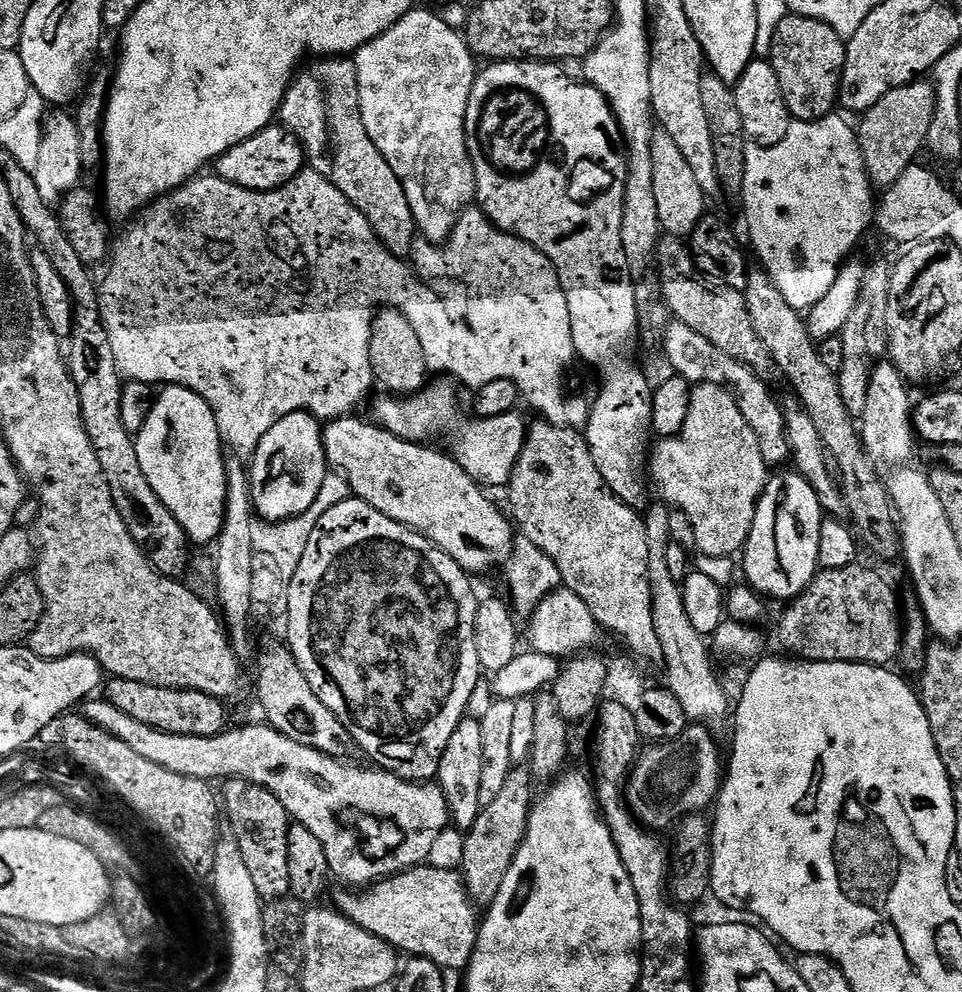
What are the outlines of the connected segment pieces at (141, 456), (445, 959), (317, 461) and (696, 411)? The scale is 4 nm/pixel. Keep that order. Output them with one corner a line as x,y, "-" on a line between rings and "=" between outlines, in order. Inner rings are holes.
175,383
164,390
153,399
150,418
134,438
138,466
142,466
154,494
184,527
189,541
211,545
224,525
228,502
226,444
220,438
214,410
201,396
=
417,866
396,876
381,878
363,890
344,890
334,901
335,907
358,927
382,938
409,957
425,956
442,970
467,969
476,948
477,905
468,897
468,888
459,871
=
311,411
286,414
258,442
250,461
252,507
261,520
293,520
301,516
322,490
322,482
330,473
328,452
324,449
324,430
321,421
311,416
=
698,384
692,389
692,398
690,400
690,414
686,416
686,426
677,436
664,438
659,441
660,445
655,445
654,451
650,456
650,480
653,485
660,487
660,492
665,501
671,502
675,507
686,512
690,523
694,526
694,535
697,539
695,551
701,556
713,556
723,561
727,556
743,553
744,544
748,540
750,534
750,526
754,526
754,514
756,507
760,501
760,495
763,494
764,488
768,485
770,479
770,466
762,458
762,450
758,450
758,438
754,434
754,430
750,430
750,426
746,422
746,418
742,418
742,410
738,406
735,395
727,387
719,384

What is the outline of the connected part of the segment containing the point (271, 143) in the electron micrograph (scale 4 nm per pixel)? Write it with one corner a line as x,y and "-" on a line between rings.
273,122
250,139
226,151
214,162
215,175
231,184
252,189
255,192
273,192
296,179
299,172
305,171
306,155
304,144
289,128

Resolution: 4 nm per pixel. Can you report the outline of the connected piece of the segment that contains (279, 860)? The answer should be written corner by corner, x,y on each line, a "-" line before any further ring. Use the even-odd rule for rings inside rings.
232,778
227,781
222,792
222,808
226,820
232,823
231,835
235,836
238,846
242,846
242,858
246,858
246,870
254,881
261,901
283,901
290,893
290,866
288,865
288,829
290,814
262,786
249,780

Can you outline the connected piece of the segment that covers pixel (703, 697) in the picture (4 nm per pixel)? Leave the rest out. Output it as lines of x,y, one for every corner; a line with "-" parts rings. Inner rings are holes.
653,503
643,517
646,526
646,542
650,550
648,559
648,577
652,591
652,609
654,610
654,628
658,640
662,642
662,668
668,671
666,687
682,702
689,721
696,726
713,726
729,719
730,704
728,696
712,669
712,656
709,641
698,634
690,604
684,601
684,592
681,581
670,578
670,562
666,558
668,545
673,543
670,534
670,508
667,503
-
648,515
648,516
647,516
-
708,648
709,652
708,653
-
712,655
712,656
711,656

